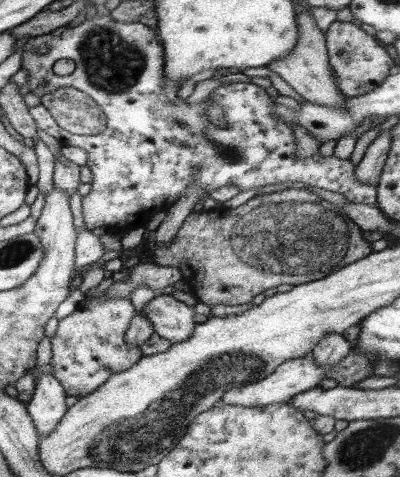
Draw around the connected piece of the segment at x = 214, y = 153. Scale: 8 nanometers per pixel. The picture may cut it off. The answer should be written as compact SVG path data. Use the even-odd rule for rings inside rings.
M93 17L73 29L61 27L51 35L31 37L23 45L23 69L29 73L29 91L33 91L37 97L55 87L75 87L87 93L93 101L97 101L97 105L103 109L107 117L107 129L101 135L85 137L71 135L65 129L61 129L55 123L53 115L41 103L29 107L29 115L37 123L37 129L43 129L51 137L55 137L61 143L61 147L75 145L87 151L87 169L93 175L91 191L81 199L81 211L87 231L107 229L107 233L111 233L115 229L119 235L123 235L129 231L131 225L133 229L135 225L145 227L145 221L151 221L151 217L159 211L167 211L169 207L173 207L173 203L179 203L179 199L183 199L191 189L203 193L211 193L221 187L237 187L239 191L249 191L253 187L259 189L275 183L303 183L307 187L319 187L339 193L353 203L377 203L377 187L359 181L355 177L355 167L349 161L337 159L335 155L323 157L319 151L311 157L297 159L295 141L291 133L293 127L289 127L275 113L273 101L269 99L265 89L253 83L237 81L221 83L205 101L195 105L187 105L185 99L179 99L177 91L181 89L181 83L189 77L167 77L163 47L159 45L155 31L141 23L117 23L109 17ZM41 43L47 43L49 49L47 53L37 55L35 47L39 47ZM59 59L71 59L75 63L75 71L65 77L53 75L51 67ZM211 107L219 107L223 111L225 121L221 121L221 125L209 119L207 111Z

